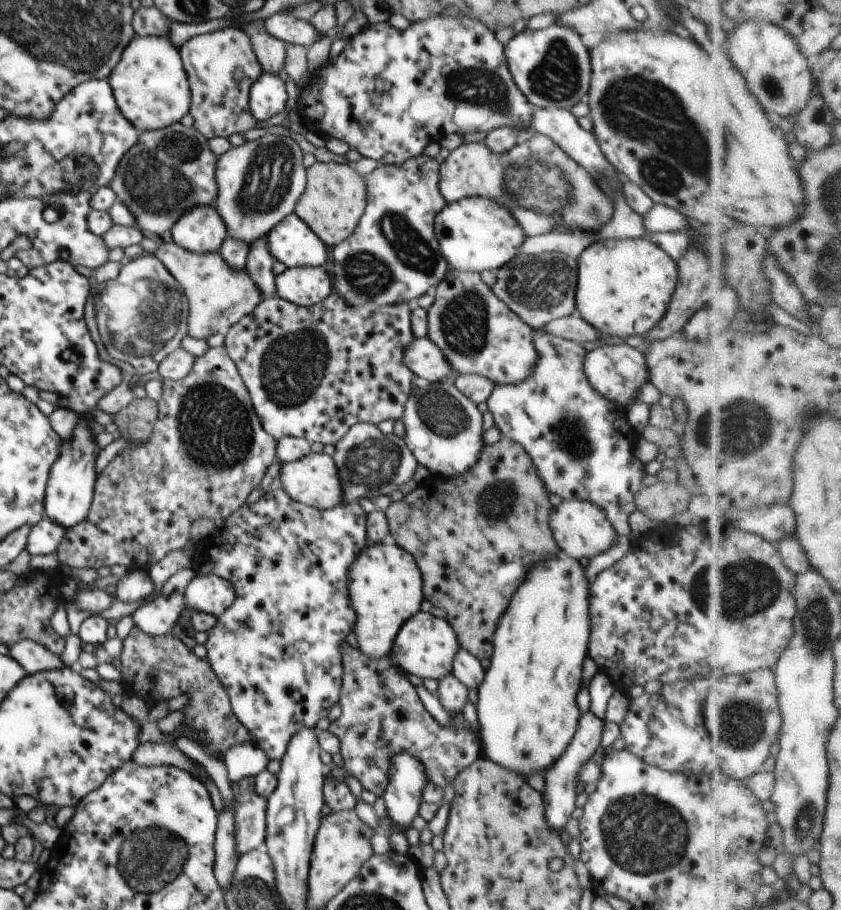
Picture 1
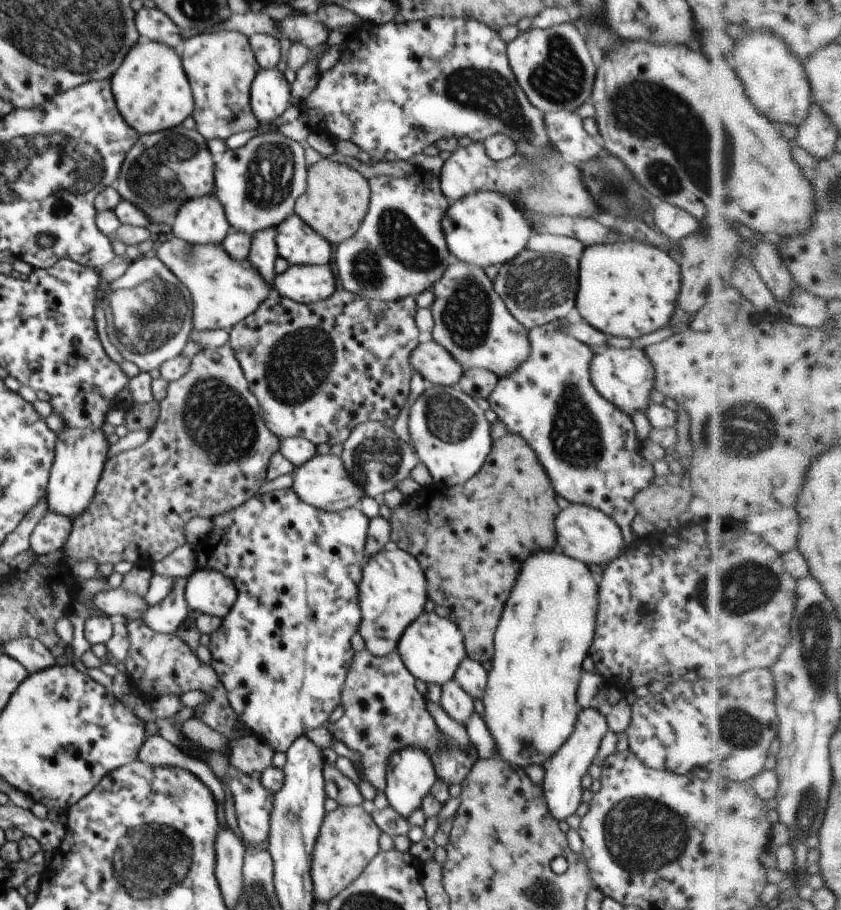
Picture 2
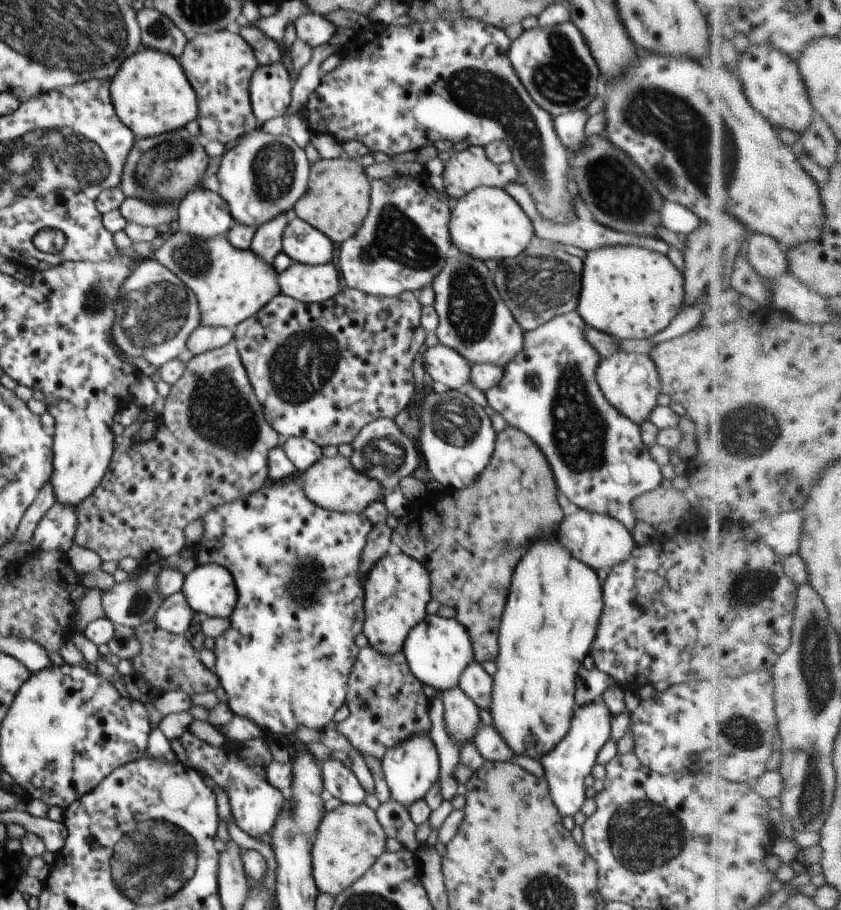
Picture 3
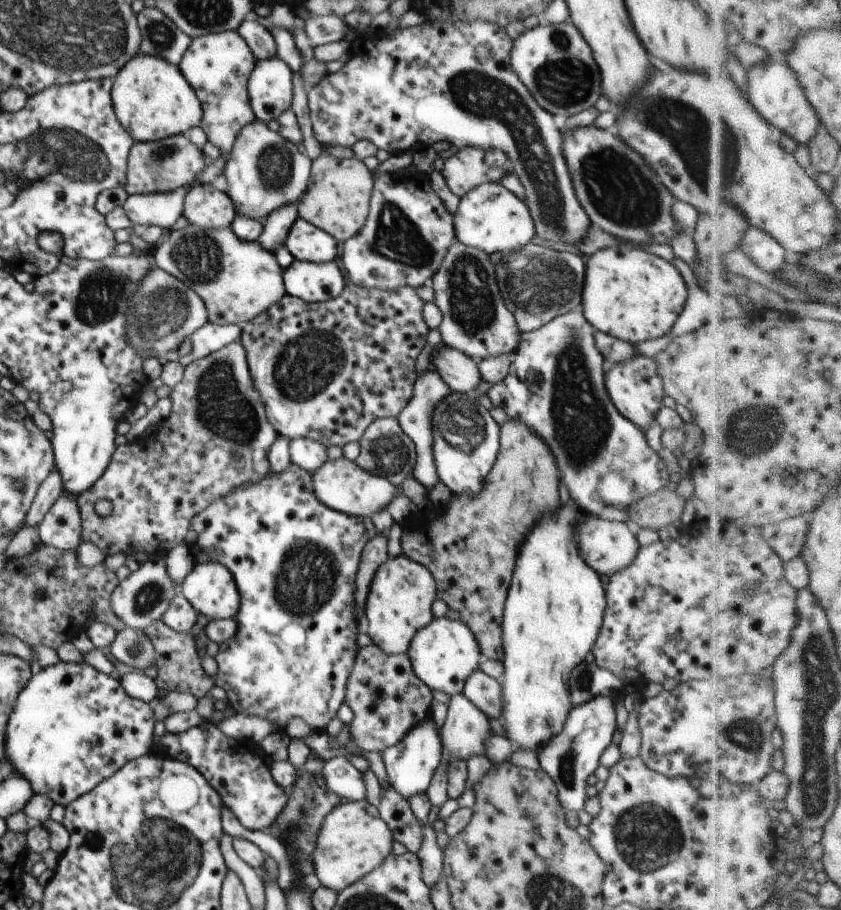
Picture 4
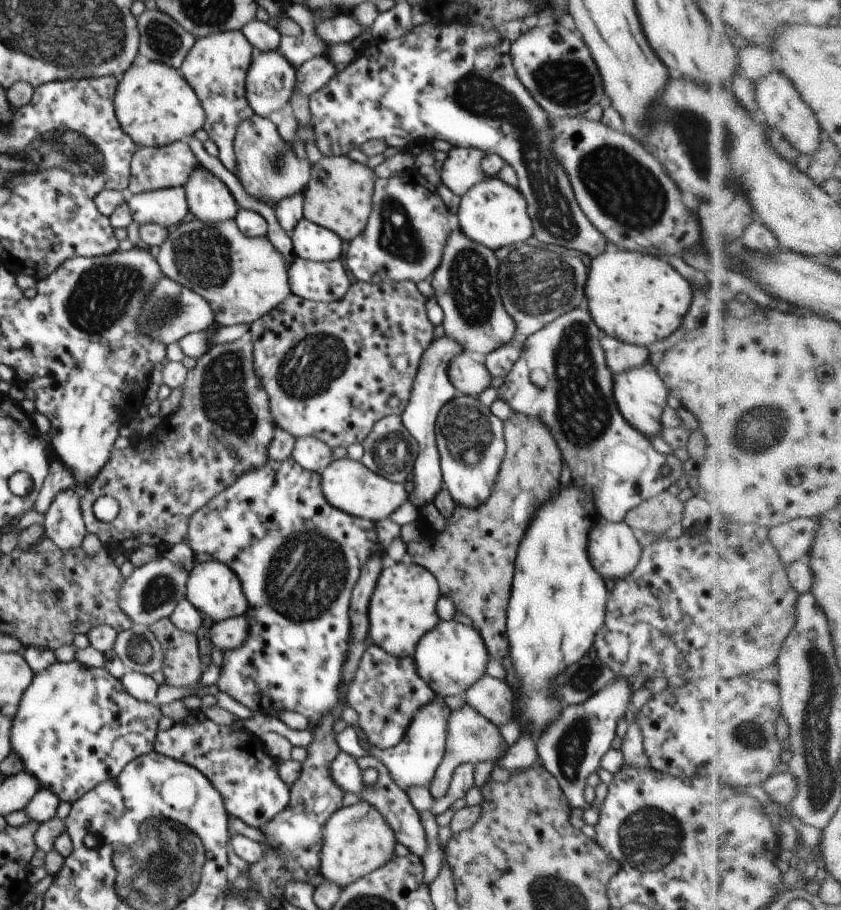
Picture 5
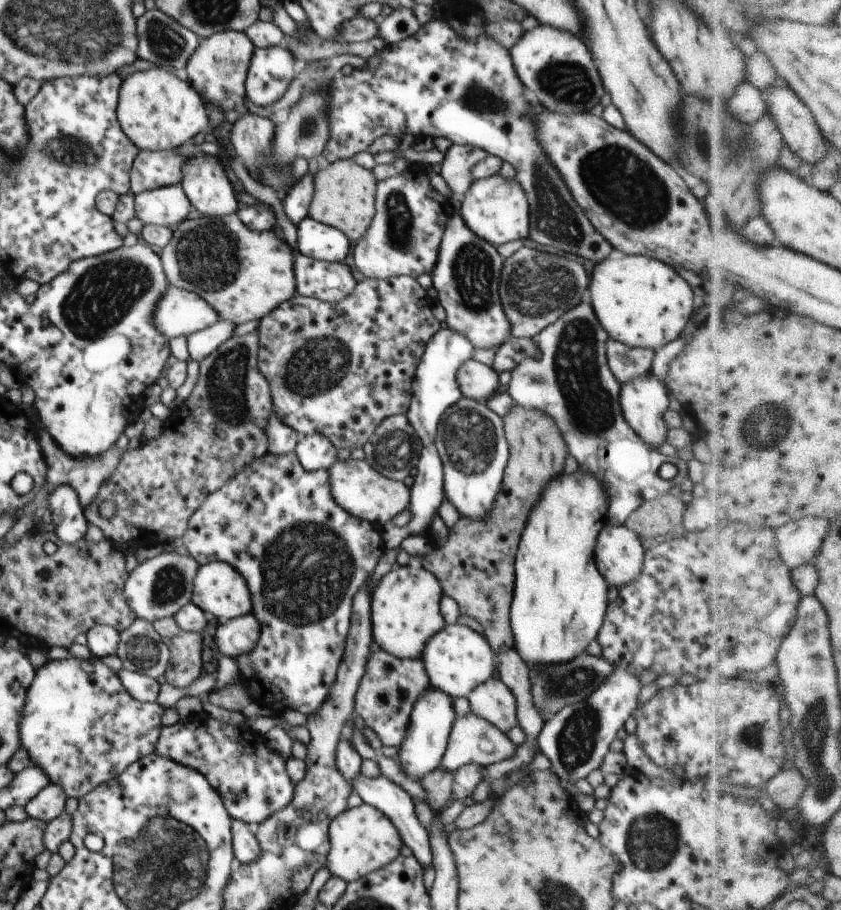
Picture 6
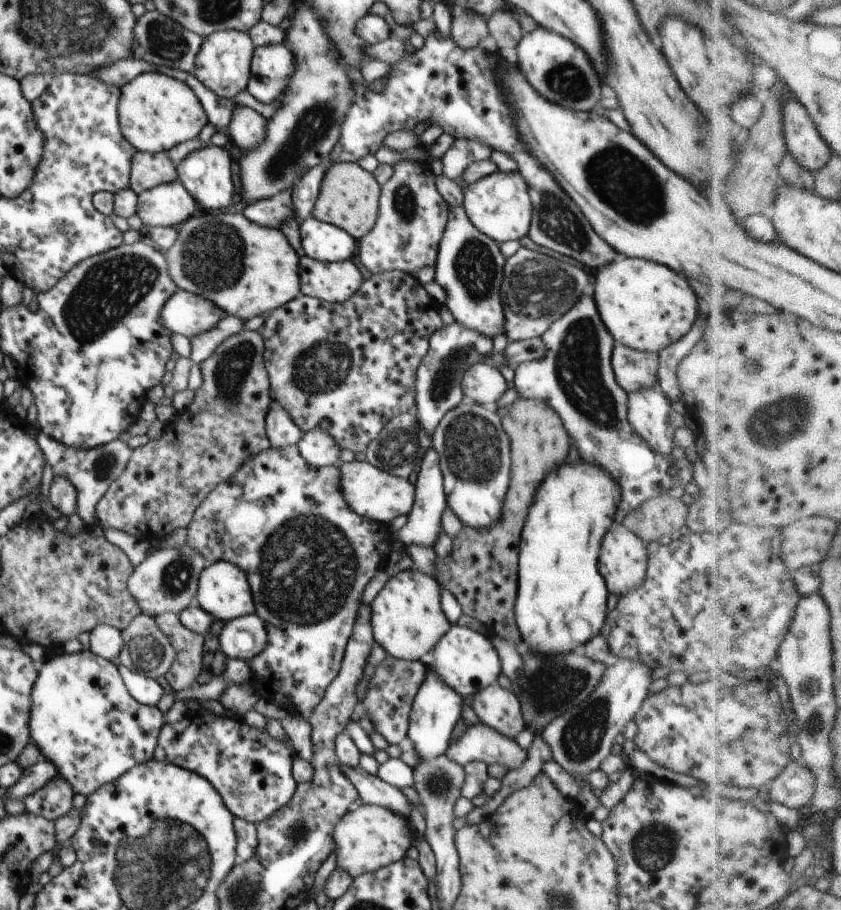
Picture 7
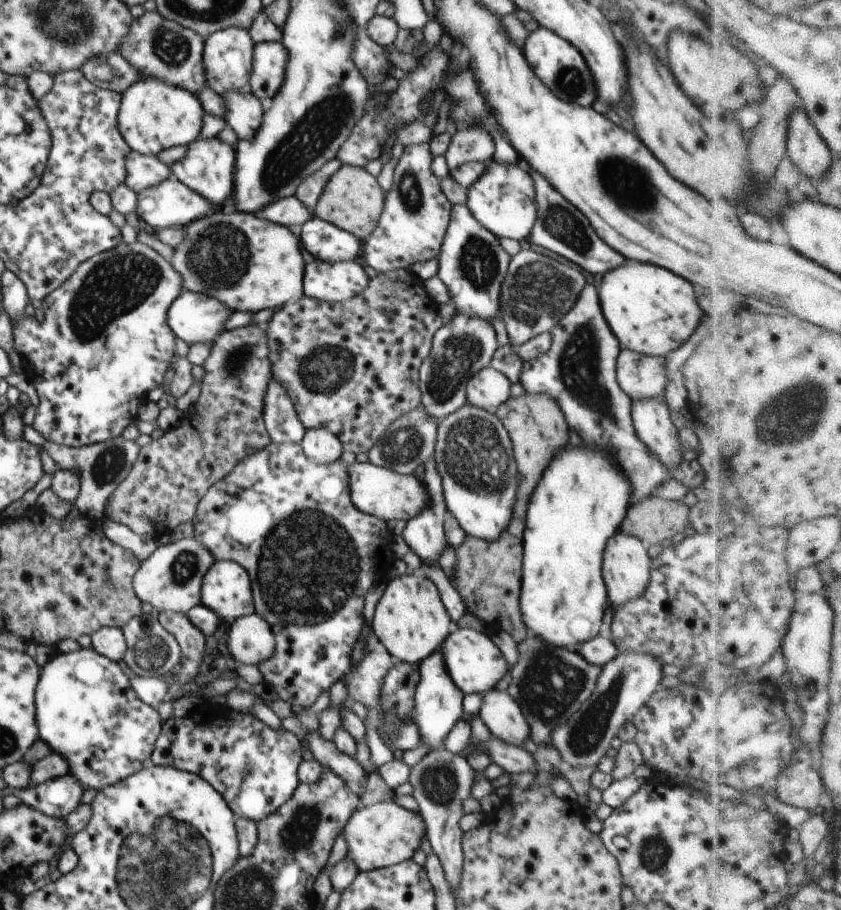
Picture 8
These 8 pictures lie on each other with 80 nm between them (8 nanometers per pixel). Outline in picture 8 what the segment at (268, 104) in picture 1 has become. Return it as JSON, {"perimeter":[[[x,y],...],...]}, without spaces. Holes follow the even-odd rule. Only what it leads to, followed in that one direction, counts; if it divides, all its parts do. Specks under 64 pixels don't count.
{"perimeter":[[[280,42],[255,43],[249,86],[260,99],[272,98],[282,86],[288,51]]]}

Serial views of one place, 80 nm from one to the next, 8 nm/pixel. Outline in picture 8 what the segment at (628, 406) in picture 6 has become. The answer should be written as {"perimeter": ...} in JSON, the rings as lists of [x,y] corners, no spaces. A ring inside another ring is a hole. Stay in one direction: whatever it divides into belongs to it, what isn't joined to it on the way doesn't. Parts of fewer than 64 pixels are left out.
{"perimeter":[[[644,399],[632,403],[631,417],[638,438],[648,447],[648,450],[656,457],[667,469],[676,469],[683,460],[679,441],[679,430],[674,426],[671,414],[668,411],[664,400]]]}

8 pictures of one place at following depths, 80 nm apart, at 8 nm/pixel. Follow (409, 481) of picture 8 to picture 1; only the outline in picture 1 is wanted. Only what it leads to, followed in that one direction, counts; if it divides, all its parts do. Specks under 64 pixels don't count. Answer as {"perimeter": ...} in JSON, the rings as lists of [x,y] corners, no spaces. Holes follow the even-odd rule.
{"perimeter":[[[310,453],[300,460],[285,463],[279,478],[282,488],[295,500],[317,509],[333,509],[343,504],[342,483],[334,459],[326,453]]]}

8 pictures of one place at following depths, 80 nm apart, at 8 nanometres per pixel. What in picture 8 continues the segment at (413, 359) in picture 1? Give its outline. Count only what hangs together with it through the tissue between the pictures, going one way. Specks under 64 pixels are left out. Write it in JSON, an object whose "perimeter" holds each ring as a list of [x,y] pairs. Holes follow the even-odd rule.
{"perimeter":[[[491,366],[470,378],[466,385],[468,404],[495,413],[510,398],[510,380]]]}

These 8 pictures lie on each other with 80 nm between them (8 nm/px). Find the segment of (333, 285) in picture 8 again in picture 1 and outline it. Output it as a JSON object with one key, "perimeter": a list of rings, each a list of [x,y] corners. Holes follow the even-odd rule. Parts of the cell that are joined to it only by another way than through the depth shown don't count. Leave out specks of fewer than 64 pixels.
{"perimeter":[[[322,266],[290,267],[275,276],[275,292],[298,306],[311,307],[332,292],[332,284]]]}

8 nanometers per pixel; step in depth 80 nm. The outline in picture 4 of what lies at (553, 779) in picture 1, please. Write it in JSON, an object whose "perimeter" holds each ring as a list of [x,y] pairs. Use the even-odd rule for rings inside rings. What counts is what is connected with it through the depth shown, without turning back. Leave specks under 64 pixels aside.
{"perimeter":[[[626,690],[622,692],[613,691],[612,695],[598,695],[592,700],[585,702],[581,705],[573,706],[568,712],[565,723],[562,730],[553,736],[547,743],[537,750],[539,756],[539,763],[541,768],[544,769],[556,782],[558,789],[558,796],[561,805],[564,810],[572,810],[572,812],[578,812],[584,809],[584,802],[587,800],[586,796],[586,780],[590,774],[594,774],[595,770],[599,767],[599,758],[604,752],[604,749],[612,744],[612,736],[617,729],[616,725],[616,699],[614,697],[620,697]]]}

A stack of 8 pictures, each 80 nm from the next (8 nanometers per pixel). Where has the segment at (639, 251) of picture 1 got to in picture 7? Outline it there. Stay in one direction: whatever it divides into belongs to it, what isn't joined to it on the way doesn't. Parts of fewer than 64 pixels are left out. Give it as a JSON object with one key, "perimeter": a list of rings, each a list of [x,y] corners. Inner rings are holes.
{"perimeter":[[[620,253],[609,265],[594,274],[596,282],[592,286],[591,293],[602,322],[616,343],[637,351],[659,353],[666,346],[678,342],[682,336],[692,338],[701,314],[706,311],[698,301],[693,288],[689,286],[689,280],[684,280],[682,276],[678,276],[676,272],[657,262],[624,256]]]}

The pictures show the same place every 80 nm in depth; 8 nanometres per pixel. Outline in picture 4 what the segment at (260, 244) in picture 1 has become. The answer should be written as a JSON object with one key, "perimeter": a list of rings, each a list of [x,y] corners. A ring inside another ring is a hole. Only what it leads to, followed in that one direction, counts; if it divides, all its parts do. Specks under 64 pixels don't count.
{"perimeter":[[[297,203],[283,204],[273,210],[263,221],[262,234],[257,238],[266,250],[272,251],[280,244],[284,244],[288,231],[299,218]]]}

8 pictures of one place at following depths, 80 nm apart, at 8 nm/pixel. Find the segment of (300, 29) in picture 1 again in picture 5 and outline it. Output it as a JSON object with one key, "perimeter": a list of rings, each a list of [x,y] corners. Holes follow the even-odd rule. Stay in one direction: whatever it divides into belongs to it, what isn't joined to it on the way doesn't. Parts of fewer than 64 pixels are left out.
{"perimeter":[[[349,13],[340,14],[333,19],[316,22],[316,32],[328,44],[351,43],[356,37],[366,31],[366,27],[357,23]]]}

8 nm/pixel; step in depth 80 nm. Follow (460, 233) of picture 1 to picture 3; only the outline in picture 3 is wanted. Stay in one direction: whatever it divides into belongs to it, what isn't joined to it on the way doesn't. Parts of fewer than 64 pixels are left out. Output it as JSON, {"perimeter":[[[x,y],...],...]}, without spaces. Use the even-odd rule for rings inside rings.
{"perimeter":[[[479,186],[454,201],[449,222],[451,240],[460,252],[484,260],[514,258],[530,245],[535,228],[521,204],[503,188]]]}

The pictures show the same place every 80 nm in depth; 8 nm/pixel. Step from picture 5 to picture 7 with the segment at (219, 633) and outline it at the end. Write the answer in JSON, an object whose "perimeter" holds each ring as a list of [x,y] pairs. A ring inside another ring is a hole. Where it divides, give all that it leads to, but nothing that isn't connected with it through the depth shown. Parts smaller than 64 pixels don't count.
{"perimeter":[[[255,612],[226,622],[219,641],[228,658],[246,662],[257,657],[269,643],[264,621]]]}

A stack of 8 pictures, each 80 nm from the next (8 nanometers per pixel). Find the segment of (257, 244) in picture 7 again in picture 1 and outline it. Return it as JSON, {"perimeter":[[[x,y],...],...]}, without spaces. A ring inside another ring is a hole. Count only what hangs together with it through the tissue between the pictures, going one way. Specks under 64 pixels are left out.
{"perimeter":[[[169,240],[161,244],[155,255],[164,263],[170,274],[182,285],[189,302],[187,334],[197,339],[207,339],[213,334],[227,335],[233,324],[250,315],[264,299],[258,285],[245,269],[233,269],[219,252],[191,253]]]}

